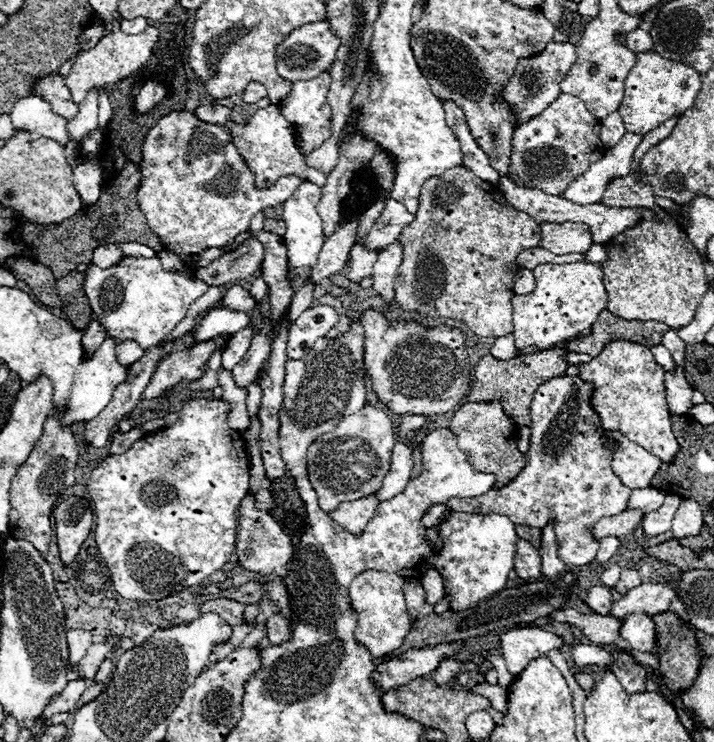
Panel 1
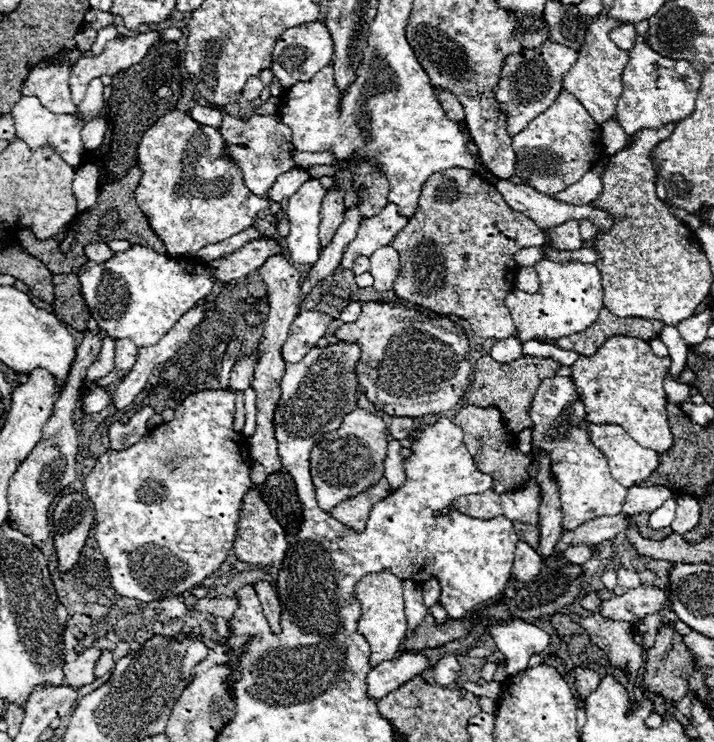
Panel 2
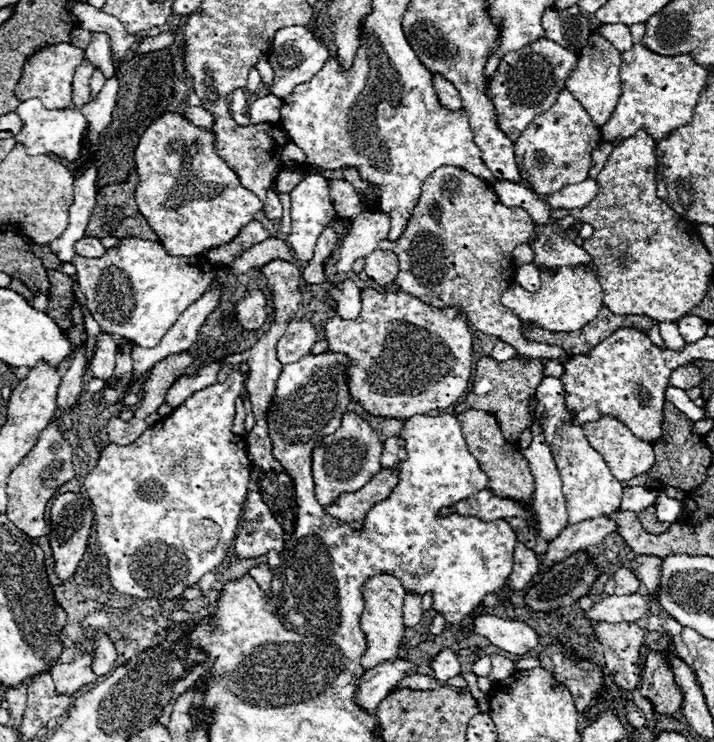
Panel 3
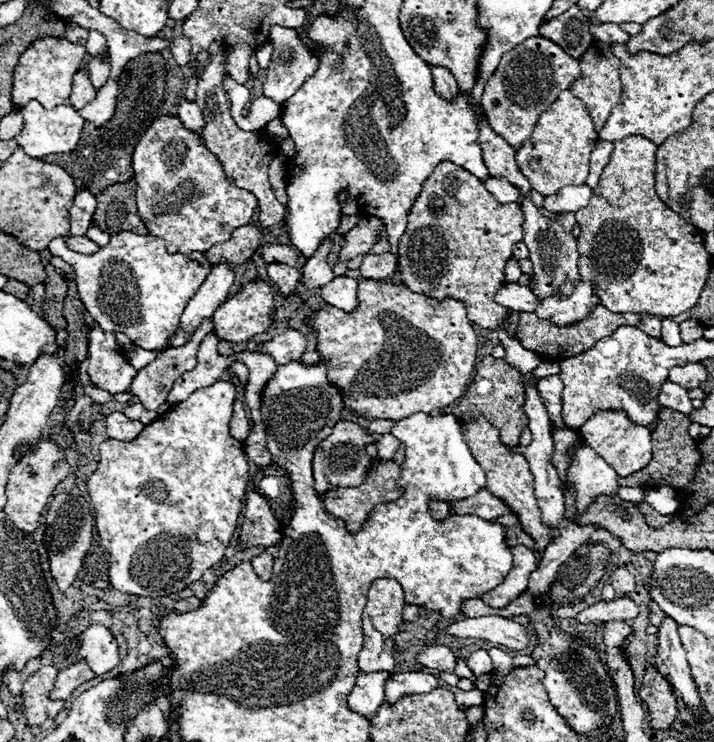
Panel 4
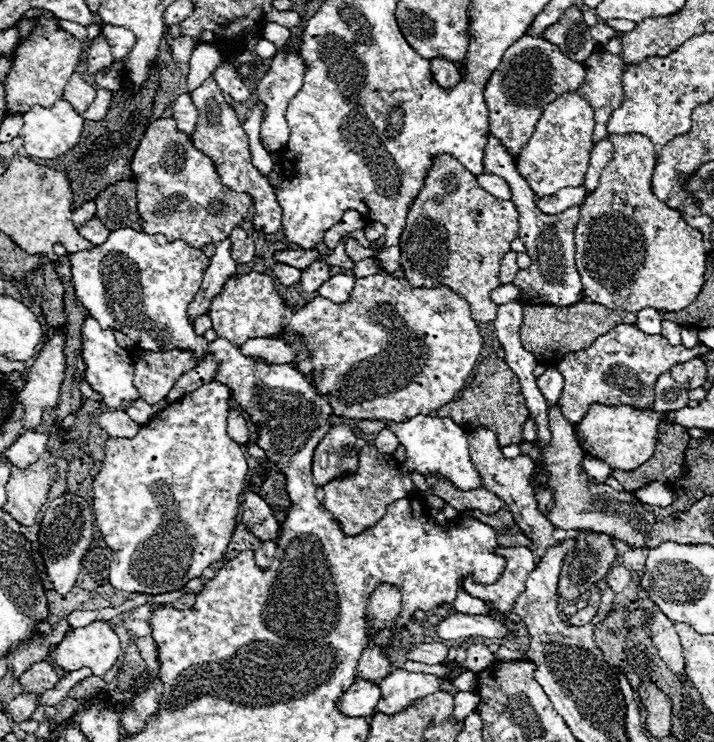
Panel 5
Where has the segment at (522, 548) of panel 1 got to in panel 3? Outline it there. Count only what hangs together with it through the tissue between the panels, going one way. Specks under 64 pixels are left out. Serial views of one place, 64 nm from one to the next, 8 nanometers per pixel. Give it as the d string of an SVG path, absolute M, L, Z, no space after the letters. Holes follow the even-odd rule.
M516 544L516 564L512 574L506 580L506 588L508 590L524 590L528 588L530 580L534 574L540 572L540 560L536 556L536 552L532 552L530 548L526 548L524 544Z

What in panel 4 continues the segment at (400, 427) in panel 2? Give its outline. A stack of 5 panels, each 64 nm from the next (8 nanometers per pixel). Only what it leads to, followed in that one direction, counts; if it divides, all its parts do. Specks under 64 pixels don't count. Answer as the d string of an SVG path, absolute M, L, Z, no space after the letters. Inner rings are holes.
M370 420L370 424L368 424L368 432L374 432L374 434L386 434L386 432L390 432L392 430L392 426L394 426L394 422L390 422L390 420Z

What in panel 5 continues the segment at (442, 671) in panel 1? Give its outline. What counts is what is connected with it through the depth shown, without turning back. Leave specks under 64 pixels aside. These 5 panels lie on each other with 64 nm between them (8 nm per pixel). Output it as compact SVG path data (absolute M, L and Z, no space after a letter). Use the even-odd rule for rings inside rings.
M420 642L420 644L412 644L406 658L422 664L440 664L446 658L446 652L448 648L442 642L432 642L432 644Z

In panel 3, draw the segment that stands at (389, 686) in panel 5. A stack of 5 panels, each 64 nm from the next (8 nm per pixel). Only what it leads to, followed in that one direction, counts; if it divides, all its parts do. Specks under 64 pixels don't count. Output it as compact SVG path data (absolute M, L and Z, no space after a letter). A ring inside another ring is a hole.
M410 674L410 676L404 676L392 690L390 694L398 692L398 690L432 690L432 688L438 688L438 682L432 678L432 676L424 676L424 674Z

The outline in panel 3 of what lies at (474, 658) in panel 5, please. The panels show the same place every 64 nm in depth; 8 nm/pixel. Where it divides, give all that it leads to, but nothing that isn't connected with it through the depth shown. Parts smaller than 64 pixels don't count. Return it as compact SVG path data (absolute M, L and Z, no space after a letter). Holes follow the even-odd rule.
M480 656L480 658L472 664L472 672L474 672L476 676L490 676L490 672L492 672L490 656Z

